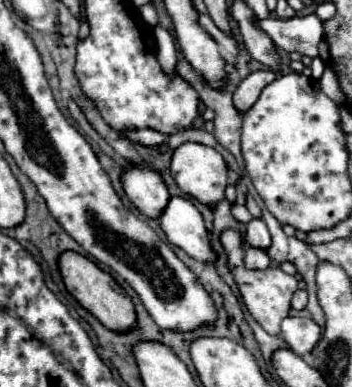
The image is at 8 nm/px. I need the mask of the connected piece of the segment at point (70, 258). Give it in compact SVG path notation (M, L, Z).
M66 251L60 257L60 273L64 279L66 289L78 299L78 303L90 311L104 327L116 331L116 333L126 333L128 329L136 327L136 311L132 299L126 295L126 291L112 279L112 275L104 273L100 267L96 267L90 259Z

